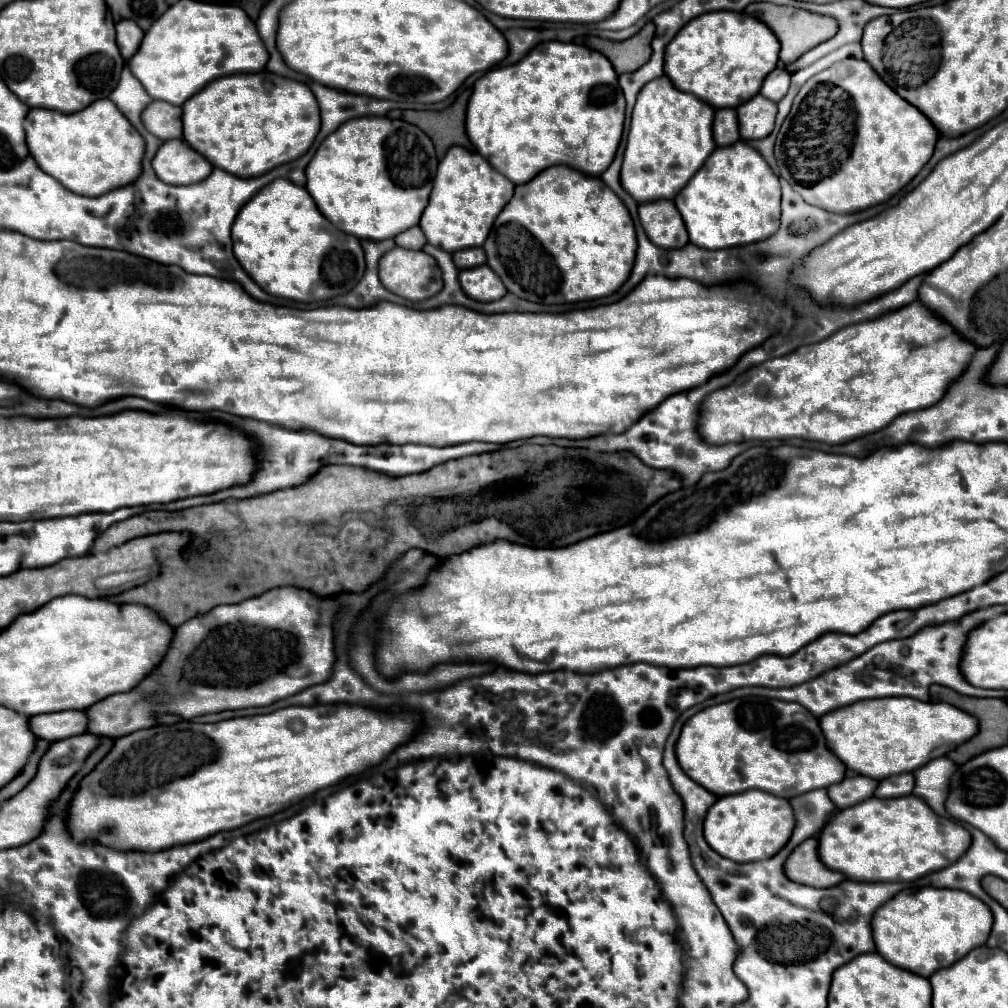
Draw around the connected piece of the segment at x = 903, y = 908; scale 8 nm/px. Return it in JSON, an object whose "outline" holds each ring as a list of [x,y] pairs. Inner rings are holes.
{"outline":[[[905,888],[883,904],[871,922],[877,952],[897,968],[929,978],[939,968],[961,960],[971,948],[983,946],[993,924],[991,910],[963,890]]]}

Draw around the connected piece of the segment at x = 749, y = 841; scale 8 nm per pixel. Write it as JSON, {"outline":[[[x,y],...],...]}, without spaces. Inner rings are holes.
{"outline":[[[747,790],[735,796],[721,796],[707,812],[705,822],[707,844],[723,858],[733,862],[757,862],[775,856],[791,838],[795,816],[789,800],[759,790]]]}

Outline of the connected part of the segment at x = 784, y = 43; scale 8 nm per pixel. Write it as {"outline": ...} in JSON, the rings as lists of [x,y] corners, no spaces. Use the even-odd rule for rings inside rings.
{"outline":[[[757,2],[757,4],[749,4],[743,10],[747,16],[755,16],[759,18],[763,24],[767,24],[773,34],[777,36],[779,44],[781,44],[781,52],[779,52],[779,60],[783,64],[793,64],[801,54],[805,54],[807,50],[815,48],[817,44],[829,40],[831,36],[835,36],[837,32],[837,22],[827,18],[827,16],[819,16],[819,14],[811,14],[807,10],[799,10],[799,8],[791,8],[791,6],[777,6],[777,4],[769,4],[769,2]]]}

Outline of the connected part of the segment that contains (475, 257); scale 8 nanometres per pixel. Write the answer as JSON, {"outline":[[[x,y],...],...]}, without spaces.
{"outline":[[[467,248],[467,250],[459,250],[453,254],[453,262],[459,270],[467,270],[467,268],[477,268],[485,264],[485,252],[483,248]]]}

